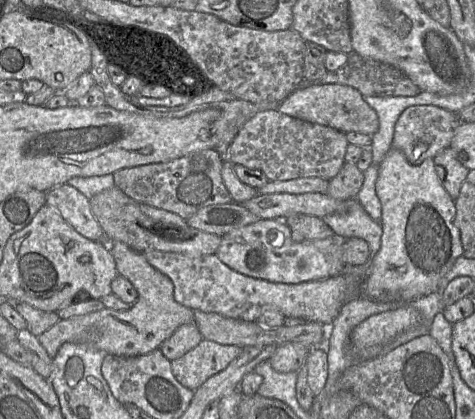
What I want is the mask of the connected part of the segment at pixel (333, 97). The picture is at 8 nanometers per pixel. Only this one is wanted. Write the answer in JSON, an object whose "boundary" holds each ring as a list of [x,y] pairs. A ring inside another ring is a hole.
{"boundary":[[[303,84],[277,108],[281,113],[307,122],[329,126],[345,134],[361,132],[373,135],[379,128],[378,115],[355,88],[341,84]]]}

